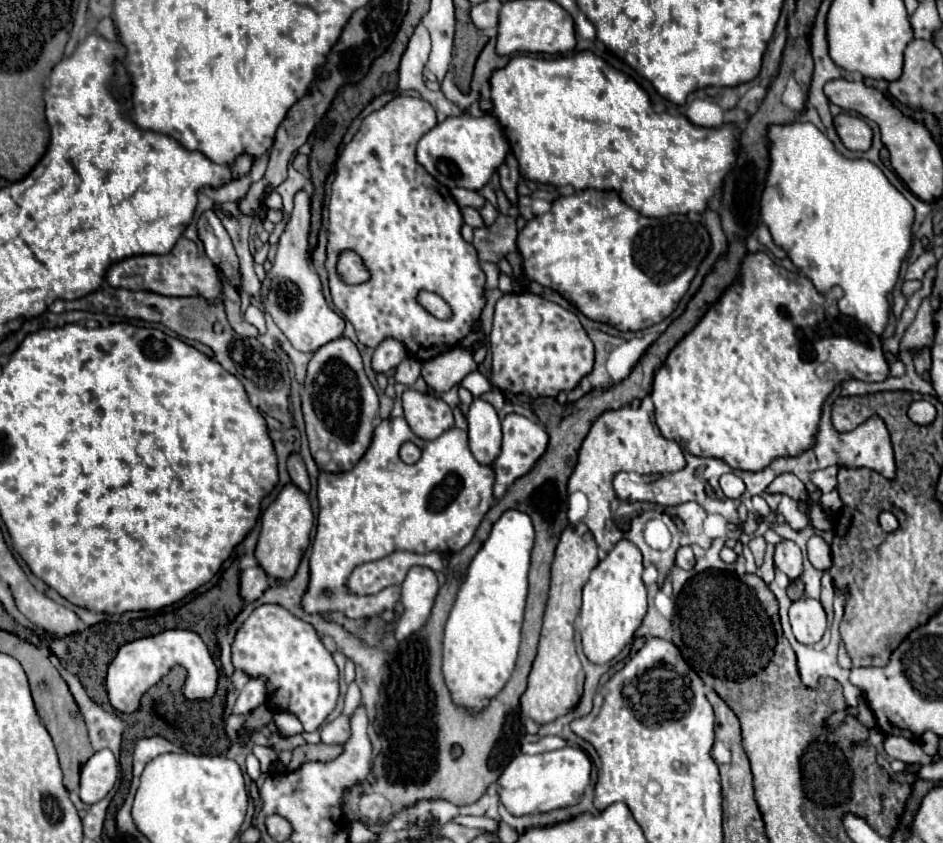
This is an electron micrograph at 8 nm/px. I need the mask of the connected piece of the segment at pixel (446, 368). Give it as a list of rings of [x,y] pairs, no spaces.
[[[452,347],[422,363],[422,377],[434,391],[448,391],[458,385],[468,373],[478,369],[472,359],[472,351],[462,347]]]

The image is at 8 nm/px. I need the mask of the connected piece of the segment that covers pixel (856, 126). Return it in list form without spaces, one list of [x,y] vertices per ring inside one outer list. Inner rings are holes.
[[[840,113],[834,117],[836,133],[840,135],[842,143],[852,151],[868,151],[872,145],[872,127],[860,119],[846,113]]]

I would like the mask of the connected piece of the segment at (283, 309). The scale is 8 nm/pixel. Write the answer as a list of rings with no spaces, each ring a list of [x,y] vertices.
[[[300,191],[294,199],[294,211],[288,219],[286,231],[278,241],[274,265],[268,271],[272,279],[268,277],[262,287],[264,309],[272,315],[274,323],[298,351],[318,351],[322,345],[342,337],[344,331],[344,319],[328,307],[322,295],[320,279],[310,263],[308,229],[310,229],[310,195],[306,191]]]

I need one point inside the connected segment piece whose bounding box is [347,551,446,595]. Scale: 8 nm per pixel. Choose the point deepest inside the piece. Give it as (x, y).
(370, 578)

